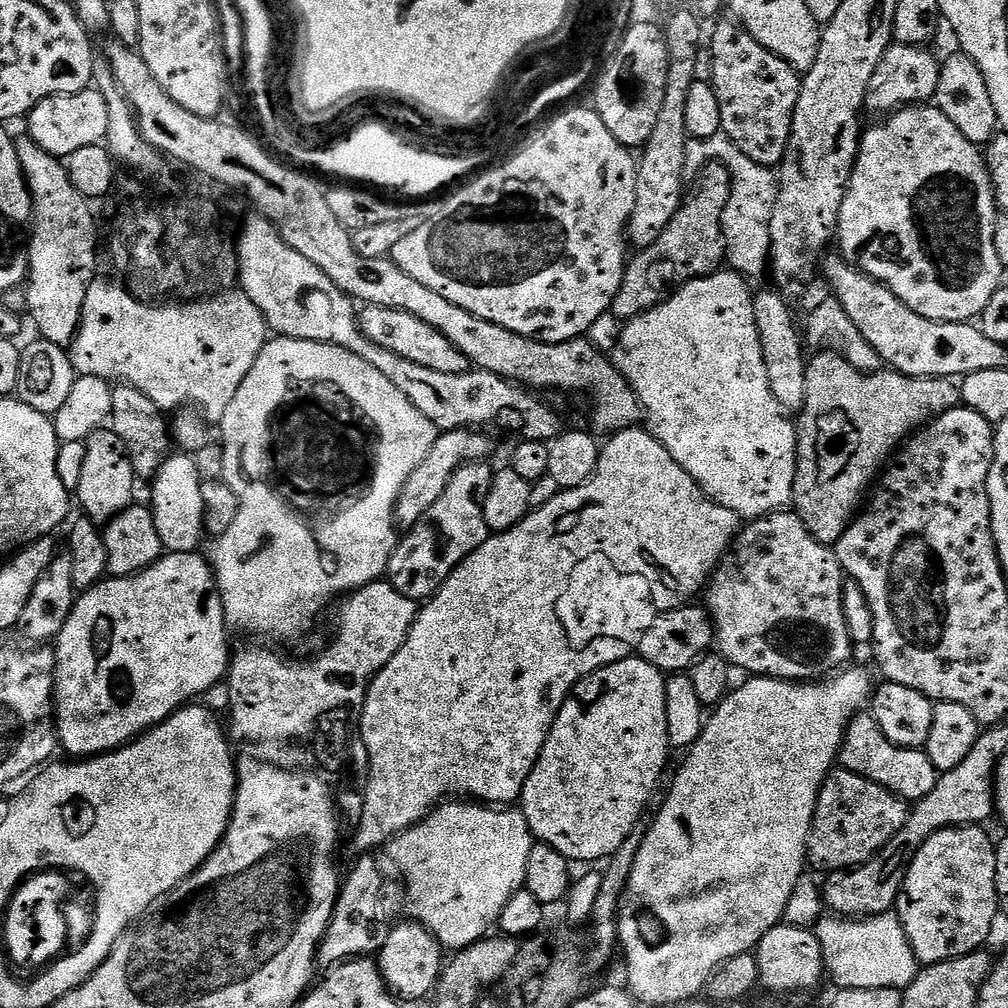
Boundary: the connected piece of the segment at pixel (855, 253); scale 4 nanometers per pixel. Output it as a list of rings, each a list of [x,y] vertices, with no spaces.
[[[909,106],[901,108],[889,115],[885,124],[872,128],[860,137],[860,152],[856,156],[856,165],[852,177],[848,179],[848,187],[844,193],[842,210],[840,211],[840,226],[838,229],[838,244],[840,240],[839,255],[843,256],[852,267],[864,272],[880,284],[885,284],[895,296],[902,298],[914,314],[922,314],[922,318],[931,320],[945,320],[946,322],[972,322],[986,310],[986,302],[990,302],[994,290],[1002,286],[1000,271],[1002,265],[998,258],[998,250],[994,250],[994,222],[998,215],[996,192],[992,188],[992,179],[988,173],[988,165],[981,149],[971,144],[935,106]]]

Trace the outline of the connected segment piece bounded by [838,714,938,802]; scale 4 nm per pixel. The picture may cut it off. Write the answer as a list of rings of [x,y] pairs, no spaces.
[[[857,714],[854,719],[848,721],[844,742],[840,746],[838,764],[839,767],[854,774],[864,776],[870,782],[878,782],[878,786],[909,802],[926,798],[926,794],[934,790],[938,775],[934,762],[930,762],[927,752],[919,748],[894,746],[894,742],[890,742],[886,734],[878,730],[878,722],[870,714]]]

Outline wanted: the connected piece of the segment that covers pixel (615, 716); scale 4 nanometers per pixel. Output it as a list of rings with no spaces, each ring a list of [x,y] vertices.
[[[633,654],[626,660],[619,660],[605,668],[599,668],[596,672],[583,676],[581,680],[572,688],[572,694],[562,710],[556,716],[552,724],[550,734],[542,746],[542,754],[530,774],[526,778],[524,793],[520,795],[519,803],[525,820],[528,822],[528,830],[539,843],[549,844],[558,854],[562,854],[568,861],[576,860],[600,860],[603,856],[612,856],[628,840],[628,835],[636,828],[636,823],[640,820],[640,815],[644,812],[644,807],[648,804],[648,799],[652,796],[652,791],[656,788],[656,783],[660,780],[660,775],[664,772],[664,767],[668,764],[668,752],[670,745],[668,742],[668,731],[666,730],[666,676],[658,671],[650,662],[641,660],[639,655]]]

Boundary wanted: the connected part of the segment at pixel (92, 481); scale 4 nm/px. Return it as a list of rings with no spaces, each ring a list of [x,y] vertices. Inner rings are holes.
[[[111,430],[93,432],[86,440],[86,463],[82,466],[82,479],[78,481],[74,493],[75,499],[80,499],[80,512],[103,526],[133,503],[132,491],[136,484],[136,471],[132,469],[130,458],[116,433]]]

